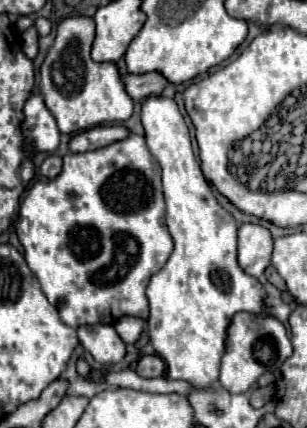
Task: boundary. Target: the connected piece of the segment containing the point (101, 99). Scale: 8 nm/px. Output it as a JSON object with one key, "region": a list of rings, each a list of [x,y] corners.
{"region":[[[72,17],[64,19],[58,25],[56,31],[56,41],[50,47],[44,63],[42,63],[42,83],[40,83],[40,93],[44,97],[46,107],[50,113],[56,117],[60,133],[66,135],[76,135],[80,131],[86,131],[94,125],[100,123],[114,123],[114,121],[126,121],[132,115],[134,101],[126,95],[118,67],[114,63],[94,63],[90,59],[90,47],[94,39],[94,21],[90,17]]]}

